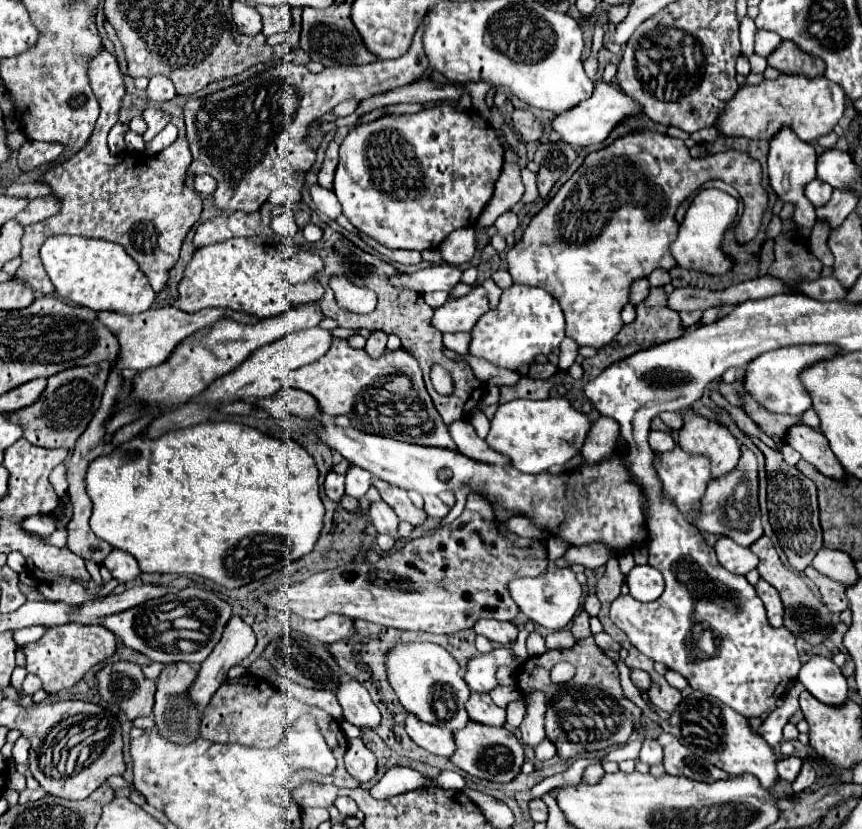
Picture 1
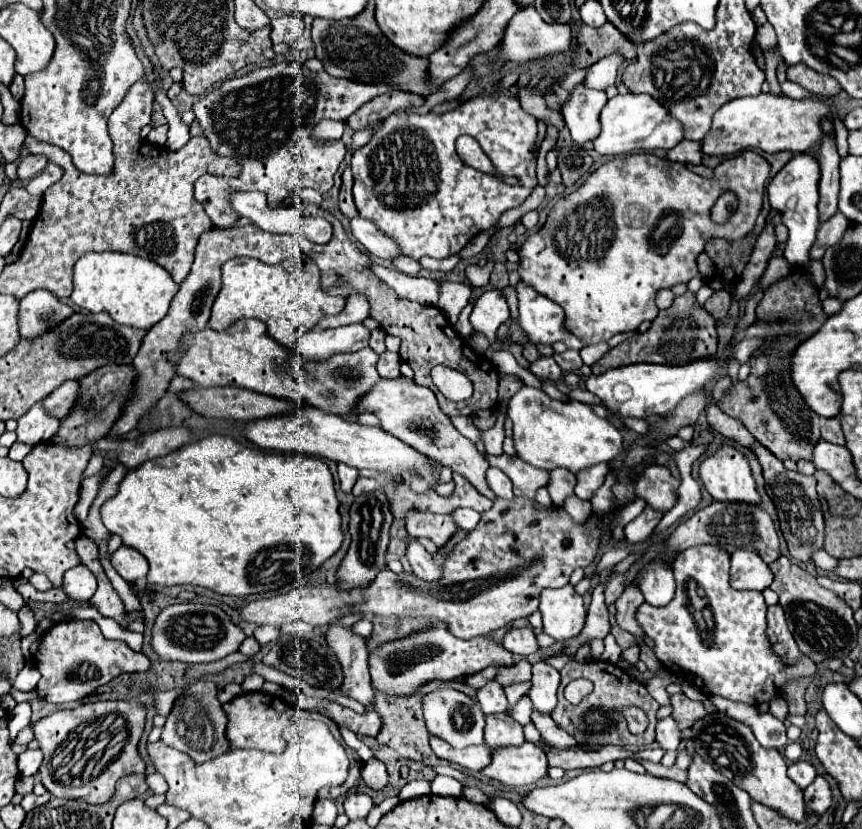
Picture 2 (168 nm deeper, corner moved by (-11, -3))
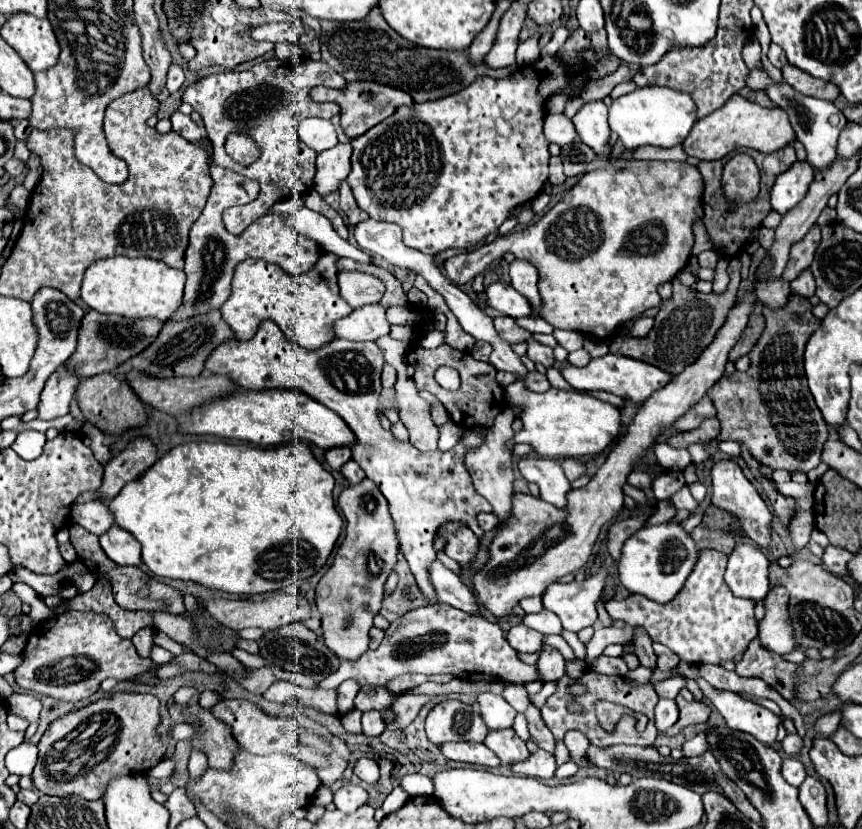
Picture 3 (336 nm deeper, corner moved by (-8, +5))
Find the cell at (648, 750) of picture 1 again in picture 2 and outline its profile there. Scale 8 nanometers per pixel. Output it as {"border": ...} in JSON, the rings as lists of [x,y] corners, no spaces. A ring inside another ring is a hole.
{"border":[[[667,716],[663,720],[657,722],[657,742],[659,746],[669,752],[669,750],[677,750],[679,742],[681,742],[681,730],[675,722],[673,716]]]}

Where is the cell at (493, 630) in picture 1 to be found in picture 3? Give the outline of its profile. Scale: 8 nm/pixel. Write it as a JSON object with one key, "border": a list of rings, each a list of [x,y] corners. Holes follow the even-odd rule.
{"border":[[[518,624],[518,626],[512,626],[508,630],[508,644],[512,644],[514,650],[518,652],[536,652],[540,650],[542,646],[542,634],[524,626],[524,624]]]}

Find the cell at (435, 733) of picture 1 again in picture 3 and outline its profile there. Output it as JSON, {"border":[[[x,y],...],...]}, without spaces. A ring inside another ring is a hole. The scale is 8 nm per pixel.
{"border":[[[446,742],[440,746],[440,752],[446,758],[458,760],[458,762],[480,764],[480,766],[488,766],[488,768],[496,768],[500,764],[496,754],[492,750],[488,750],[488,746],[478,744],[478,742]]]}

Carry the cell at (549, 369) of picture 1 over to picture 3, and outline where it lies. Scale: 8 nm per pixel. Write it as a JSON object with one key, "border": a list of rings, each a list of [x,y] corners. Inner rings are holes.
{"border":[[[528,340],[528,352],[526,352],[526,356],[532,360],[532,362],[540,362],[540,364],[544,364],[546,368],[550,368],[550,366],[554,366],[554,352],[552,352],[552,348],[548,348],[548,346],[542,346],[542,344],[538,344],[536,340]]]}

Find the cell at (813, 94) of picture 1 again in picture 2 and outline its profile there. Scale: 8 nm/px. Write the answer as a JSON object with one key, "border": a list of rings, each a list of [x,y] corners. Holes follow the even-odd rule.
{"border":[[[769,92],[731,100],[723,104],[721,110],[713,116],[711,130],[701,140],[701,152],[705,152],[707,156],[729,156],[759,148],[769,154],[783,150],[803,154],[821,140],[823,130],[819,120],[825,114],[829,114],[829,106],[821,100],[791,100],[787,96],[773,96]]]}

